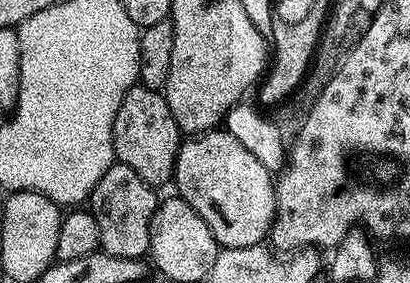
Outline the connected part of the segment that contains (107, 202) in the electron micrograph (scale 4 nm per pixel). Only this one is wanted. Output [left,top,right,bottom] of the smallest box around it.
[89,165,157,259]

